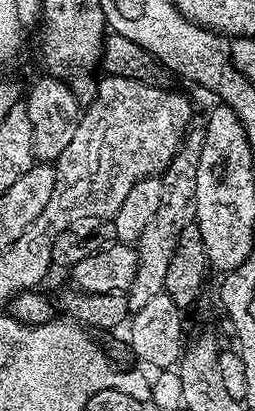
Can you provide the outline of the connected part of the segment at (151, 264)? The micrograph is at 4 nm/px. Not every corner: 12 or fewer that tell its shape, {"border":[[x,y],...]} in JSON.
{"border":[[190,125],[135,244],[130,311],[165,293],[179,232],[197,217],[205,128]]}

